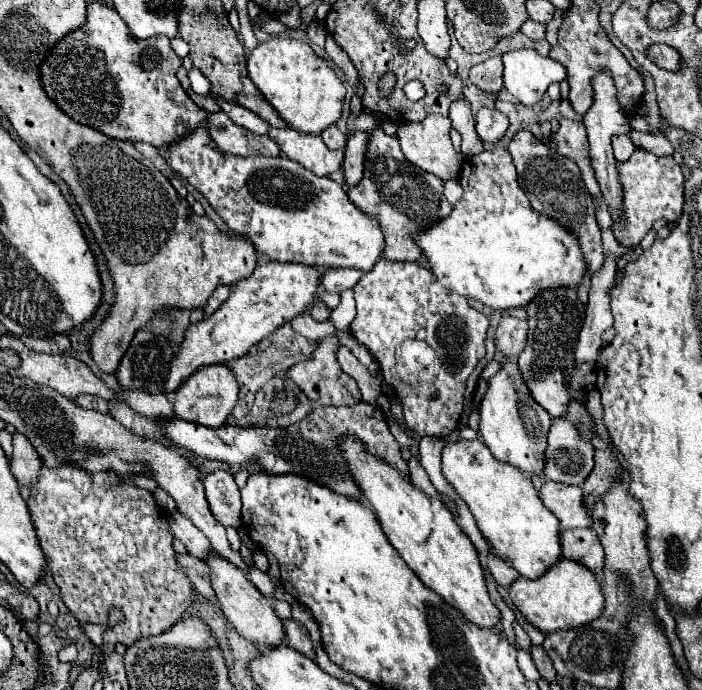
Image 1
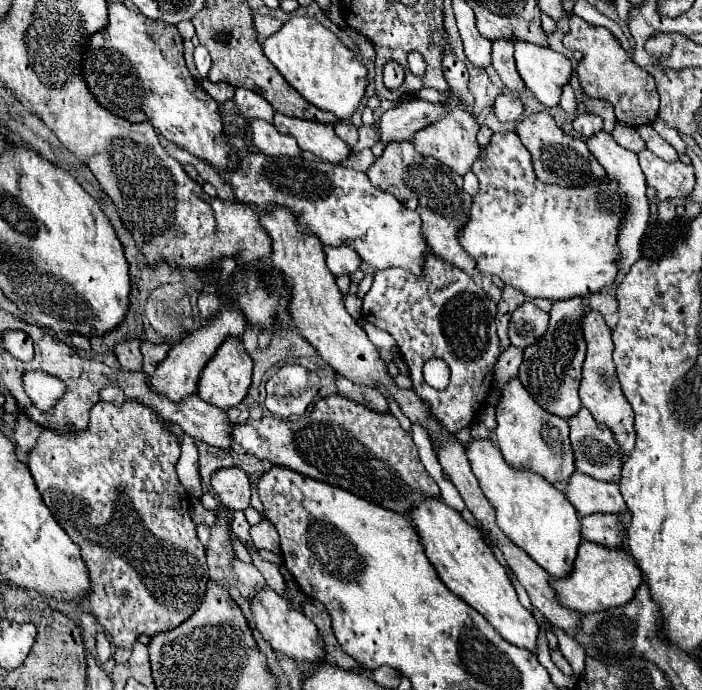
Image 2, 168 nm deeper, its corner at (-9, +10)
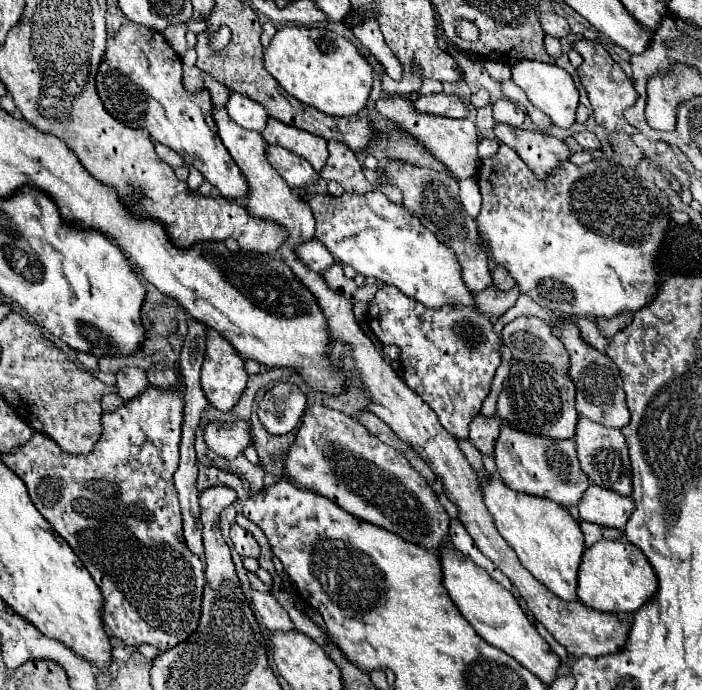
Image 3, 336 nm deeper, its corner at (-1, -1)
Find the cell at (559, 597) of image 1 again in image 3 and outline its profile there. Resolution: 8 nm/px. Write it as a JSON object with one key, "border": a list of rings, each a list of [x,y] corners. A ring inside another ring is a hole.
{"border":[[[626,538],[598,540],[586,548],[578,570],[578,598],[582,604],[610,612],[610,614],[634,614],[648,604],[658,590],[658,578],[644,552],[630,544]]]}

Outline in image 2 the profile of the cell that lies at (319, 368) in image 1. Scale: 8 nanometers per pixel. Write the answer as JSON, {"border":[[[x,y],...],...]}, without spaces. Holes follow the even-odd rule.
{"border":[[[340,373],[334,375],[334,381],[336,381],[336,387],[338,387],[338,393],[340,393],[340,395],[344,395],[344,397],[348,397],[348,399],[352,399],[352,401],[370,405],[374,411],[388,411],[388,403],[386,403],[386,399],[380,395],[378,389],[352,383],[352,381],[348,381],[346,377],[342,377]]]}

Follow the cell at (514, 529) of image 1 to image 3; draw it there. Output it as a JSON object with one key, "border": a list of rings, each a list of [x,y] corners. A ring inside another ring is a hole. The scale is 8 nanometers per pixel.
{"border":[[[496,478],[482,482],[482,492],[498,532],[514,548],[522,566],[558,598],[566,602],[578,600],[576,578],[580,558],[586,546],[582,530],[578,522],[568,514],[568,510],[560,508],[558,504],[552,504],[552,500],[512,492],[504,482]]]}

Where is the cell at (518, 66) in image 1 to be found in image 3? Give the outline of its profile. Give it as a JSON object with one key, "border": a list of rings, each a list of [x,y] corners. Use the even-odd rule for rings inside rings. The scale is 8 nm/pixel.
{"border":[[[526,60],[526,62],[518,62],[512,66],[512,80],[526,92],[528,100],[540,108],[542,112],[546,112],[552,120],[552,124],[560,126],[560,128],[570,128],[576,120],[576,108],[578,108],[578,90],[574,86],[572,76],[556,66],[556,64],[544,64],[544,62],[534,62],[534,60]]]}

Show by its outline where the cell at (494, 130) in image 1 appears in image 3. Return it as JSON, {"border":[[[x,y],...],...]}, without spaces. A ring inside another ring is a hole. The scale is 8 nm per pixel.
{"border":[[[498,100],[492,104],[494,108],[494,120],[500,122],[500,124],[510,124],[510,126],[520,126],[526,118],[524,110],[520,110],[512,100]]]}

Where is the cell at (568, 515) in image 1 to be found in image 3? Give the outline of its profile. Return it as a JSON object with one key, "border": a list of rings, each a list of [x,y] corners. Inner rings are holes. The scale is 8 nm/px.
{"border":[[[592,486],[578,504],[582,520],[618,530],[624,530],[626,520],[634,512],[634,508],[636,504],[630,496],[622,496],[602,486]]]}

